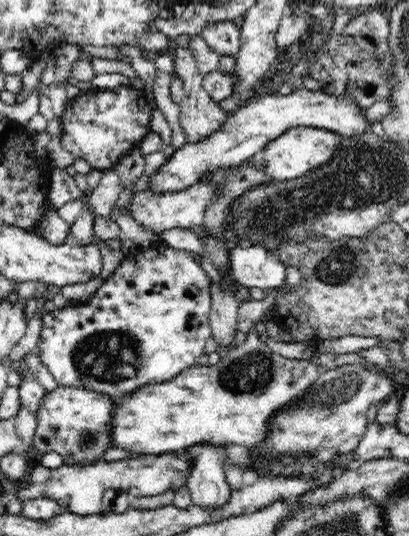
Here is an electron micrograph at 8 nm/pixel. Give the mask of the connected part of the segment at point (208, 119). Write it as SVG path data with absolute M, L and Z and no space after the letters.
M183 33L179 37L175 38L175 53L173 56L174 76L180 77L183 81L183 88L185 90L185 95L180 102L180 117L179 121L183 128L184 134L188 141L193 143L199 143L203 137L209 137L211 133L215 133L215 130L219 129L227 119L227 113L223 112L223 108L219 106L219 102L213 100L209 94L205 93L205 88L203 88L203 78L204 74L199 71L197 62L190 52L188 46L188 39L193 36L188 33Z

